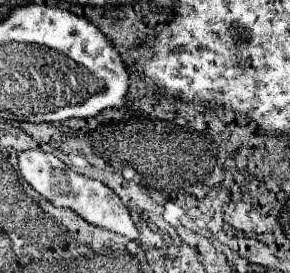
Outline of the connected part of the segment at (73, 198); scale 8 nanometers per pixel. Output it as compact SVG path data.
M42 150L20 152L18 160L20 160L18 166L20 166L22 178L38 194L42 194L46 200L50 200L56 206L72 208L80 218L84 218L86 222L90 222L94 226L100 226L104 230L122 234L122 236L126 236L130 240L138 240L140 232L136 230L136 226L134 226L134 222L130 218L128 208L124 206L124 202L106 184L102 184L100 180L94 180L94 178L88 178L88 176L82 176L82 174L74 172L60 158L56 158L54 154L42 152Z

